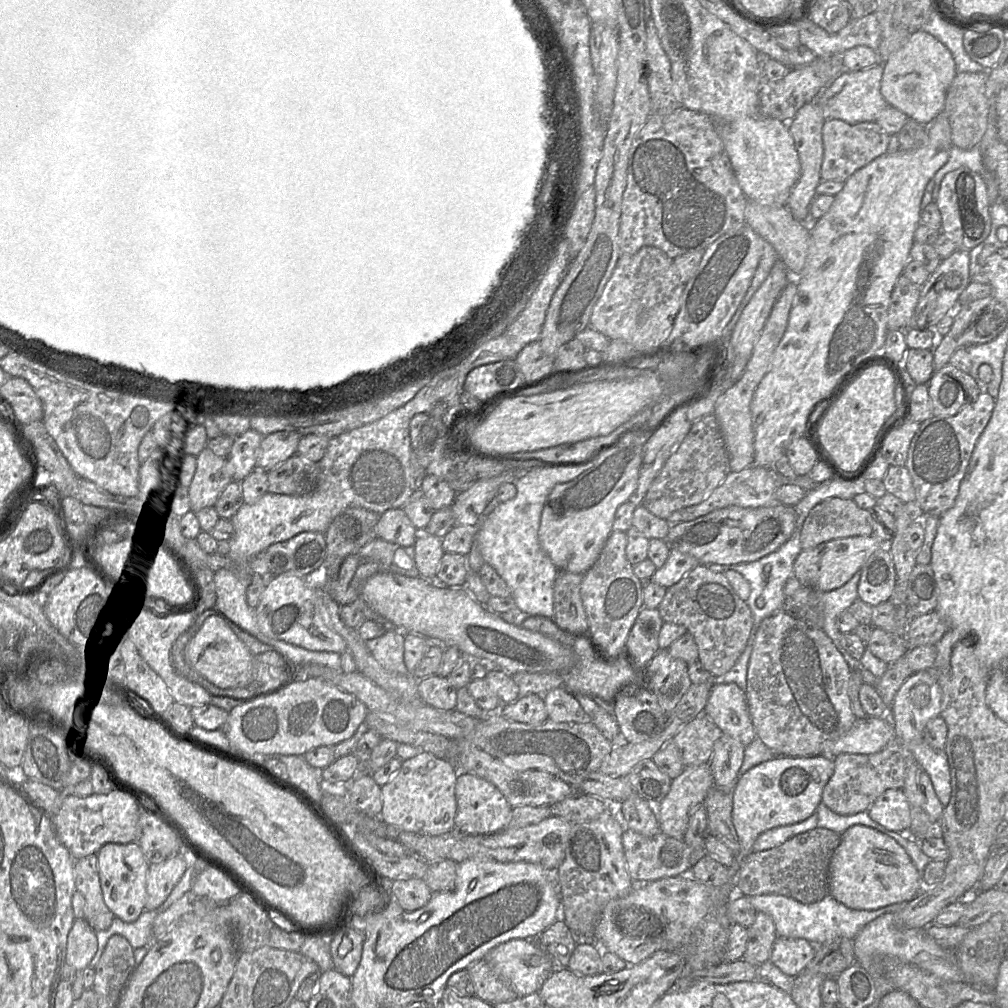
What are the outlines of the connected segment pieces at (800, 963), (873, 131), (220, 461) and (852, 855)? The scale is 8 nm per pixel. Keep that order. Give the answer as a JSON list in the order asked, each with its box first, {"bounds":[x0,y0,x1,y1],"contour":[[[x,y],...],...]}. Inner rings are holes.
[{"bounds":[769,937,817,977],"contour":[[[777,937],[769,961],[784,974],[796,977],[815,959],[817,946],[803,938]]]},{"bounds":[821,119,890,183],"contour":[[[827,119],[822,127],[822,139],[821,180],[845,183],[857,170],[887,153],[890,135],[877,122],[849,124],[838,119]]]},{"bounds":[188,446,233,513],"contour":[[[208,446],[197,452],[193,477],[188,483],[190,510],[194,513],[214,506],[225,487],[233,481],[233,466],[227,457],[215,455]]]},{"bounds":[829,825,921,910],"contour":[[[863,825],[841,834],[839,846],[829,865],[830,894],[856,910],[875,910],[900,902],[910,902],[921,891],[921,876],[905,849],[890,836]]]}]

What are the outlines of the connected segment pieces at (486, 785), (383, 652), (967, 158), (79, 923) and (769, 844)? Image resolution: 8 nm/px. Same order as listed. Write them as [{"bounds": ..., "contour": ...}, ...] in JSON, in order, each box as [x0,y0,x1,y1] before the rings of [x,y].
[{"bounds":[455,773,513,835],"contour":[[[459,773],[455,786],[455,830],[463,834],[488,835],[507,828],[513,807],[491,782],[470,773]]]},{"bounds":[365,630,411,674],"contour":[[[387,630],[382,636],[369,639],[365,643],[383,668],[401,674],[411,674],[404,663],[404,639],[401,634]]]},{"bounds":[932,146,987,202],"contour":[[[955,146],[951,148],[948,161],[933,177],[934,189],[932,192],[932,199],[934,202],[936,202],[938,198],[940,184],[944,176],[948,172],[954,171],[960,167],[967,167],[983,177],[983,173],[987,169],[983,162],[983,152],[979,146],[975,146],[969,150],[963,150]]]},{"bounds":[65,919,97,971],"contour":[[[76,919],[67,936],[65,963],[77,971],[88,967],[97,951],[95,931],[84,919]]]},{"bounds":[752,813,817,852],"contour":[[[814,813],[802,822],[769,829],[758,836],[752,851],[760,852],[779,847],[792,837],[817,828],[817,821],[817,814]]]}]

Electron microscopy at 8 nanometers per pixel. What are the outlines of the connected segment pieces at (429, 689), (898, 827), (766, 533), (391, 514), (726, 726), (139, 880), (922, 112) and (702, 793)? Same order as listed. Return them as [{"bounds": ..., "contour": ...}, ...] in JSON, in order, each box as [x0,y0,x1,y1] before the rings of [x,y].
[{"bounds":[418,674,457,711],"contour":[[[435,674],[420,679],[418,695],[423,702],[436,709],[452,711],[456,708],[457,689],[447,677]]]},{"bounds":[868,789,911,835],"contour":[[[888,789],[868,809],[871,819],[886,829],[907,835],[911,825],[910,805],[902,789]]]},{"bounds":[665,503,795,565],"contour":[[[781,503],[754,509],[728,506],[692,521],[670,524],[665,541],[670,549],[693,556],[700,565],[749,563],[779,549],[792,536],[795,523],[794,507]]]},{"bounds":[376,508,418,547],"contour":[[[403,508],[385,511],[376,524],[377,538],[403,547],[414,546],[418,533]]]},{"bounds":[704,683,757,747],"contour":[[[716,683],[708,697],[704,714],[723,734],[731,736],[745,747],[757,737],[746,694],[735,683]]]},{"bounds":[97,842,149,923],"contour":[[[137,842],[108,843],[97,853],[98,875],[104,902],[113,915],[131,923],[145,910],[146,881],[149,863]]]},{"bounds":[880,30,956,127],"contour":[[[918,30],[884,63],[880,93],[890,106],[927,127],[943,111],[947,91],[956,74],[948,48],[931,34]]]},{"bounds":[656,764,714,840],"contour":[[[709,764],[686,766],[683,772],[672,780],[670,792],[666,798],[657,805],[656,816],[662,833],[683,840],[692,813],[704,803],[713,785],[714,778]]]}]

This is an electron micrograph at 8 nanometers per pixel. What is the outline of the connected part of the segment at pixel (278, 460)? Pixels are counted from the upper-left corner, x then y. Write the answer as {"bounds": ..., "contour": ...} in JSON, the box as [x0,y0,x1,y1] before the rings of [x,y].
{"bounds":[256,431,302,472],"contour":[[[278,431],[263,437],[260,444],[256,468],[266,472],[284,463],[294,454],[302,435],[295,431]]]}

